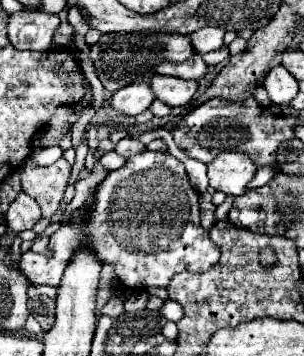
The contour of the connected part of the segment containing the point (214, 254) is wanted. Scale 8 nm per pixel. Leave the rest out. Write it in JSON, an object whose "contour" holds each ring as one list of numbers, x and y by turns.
{"contour":[[142,152,138,156,128,158,128,162,108,172,108,176,96,186,96,202,92,206,82,206,72,212,70,220,62,222,58,230,50,236,50,256,34,254,30,249,22,254,19,270,30,280,30,284,48,284,58,286,72,254,80,250,80,246,90,246,96,258,102,264,112,264,116,270,116,278,128,292,148,290,152,286,168,286,172,276,188,270,188,272,206,272,220,260,220,248,212,242,208,230,200,224,200,204,198,190,188,182,188,174,184,166,168,152]]}

